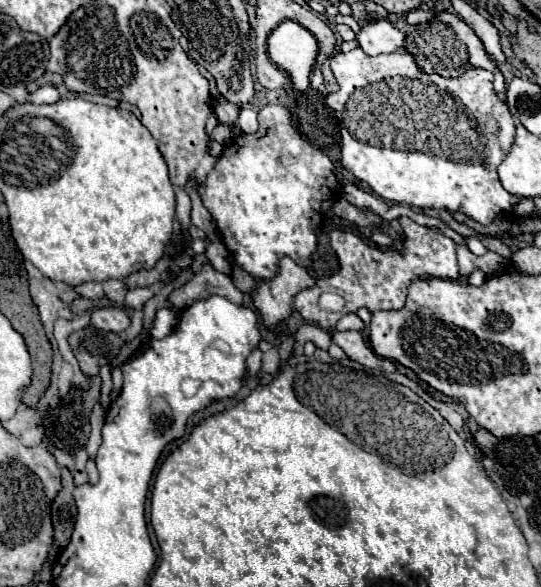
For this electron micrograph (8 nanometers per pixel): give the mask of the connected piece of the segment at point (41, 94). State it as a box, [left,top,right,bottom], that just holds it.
[29,86,59,104]

